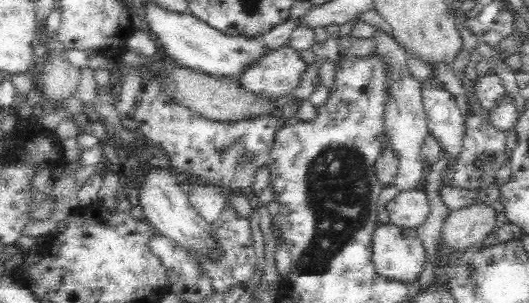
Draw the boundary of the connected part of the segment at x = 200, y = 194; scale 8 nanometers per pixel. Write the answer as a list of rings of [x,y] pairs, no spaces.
[[[196,185],[188,191],[190,206],[194,208],[204,221],[215,222],[227,205],[225,193],[218,187]]]

